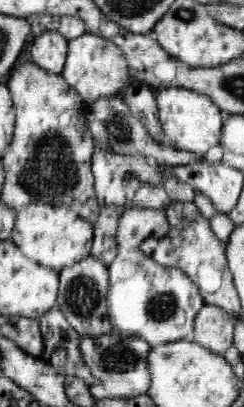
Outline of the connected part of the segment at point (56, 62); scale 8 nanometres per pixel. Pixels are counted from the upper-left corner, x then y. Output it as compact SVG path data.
M48 31L35 37L30 58L41 69L61 76L67 55L68 41L62 33Z

